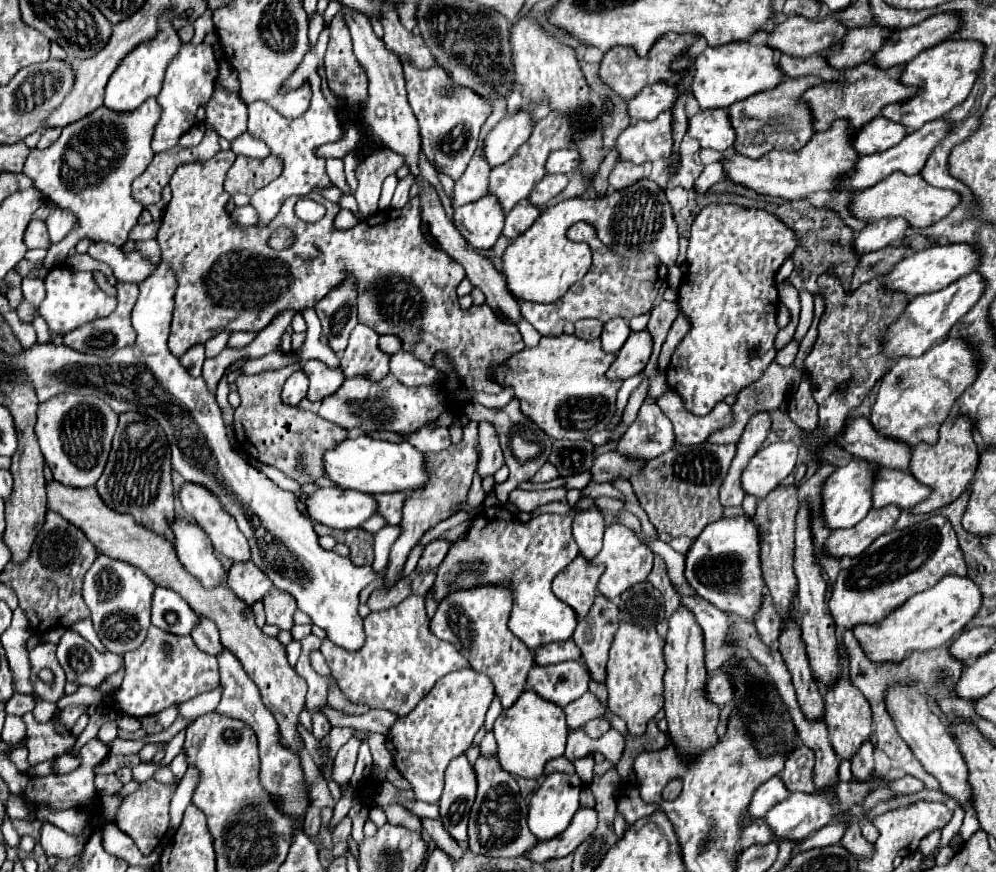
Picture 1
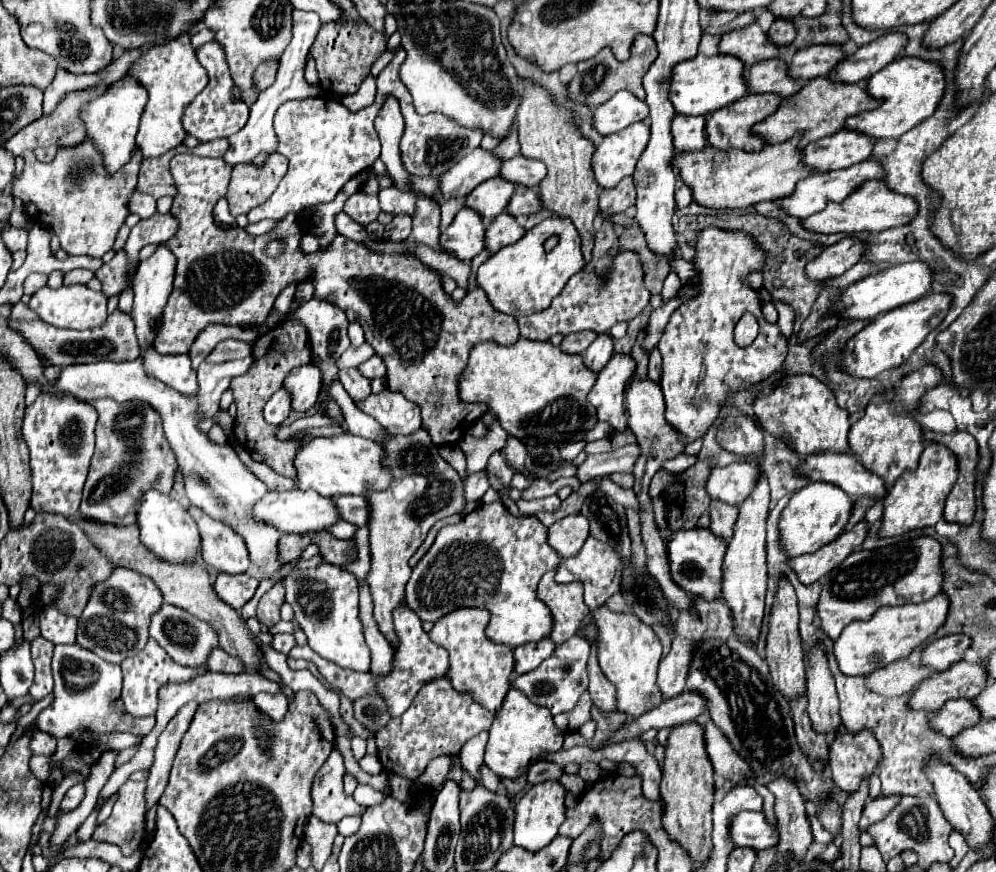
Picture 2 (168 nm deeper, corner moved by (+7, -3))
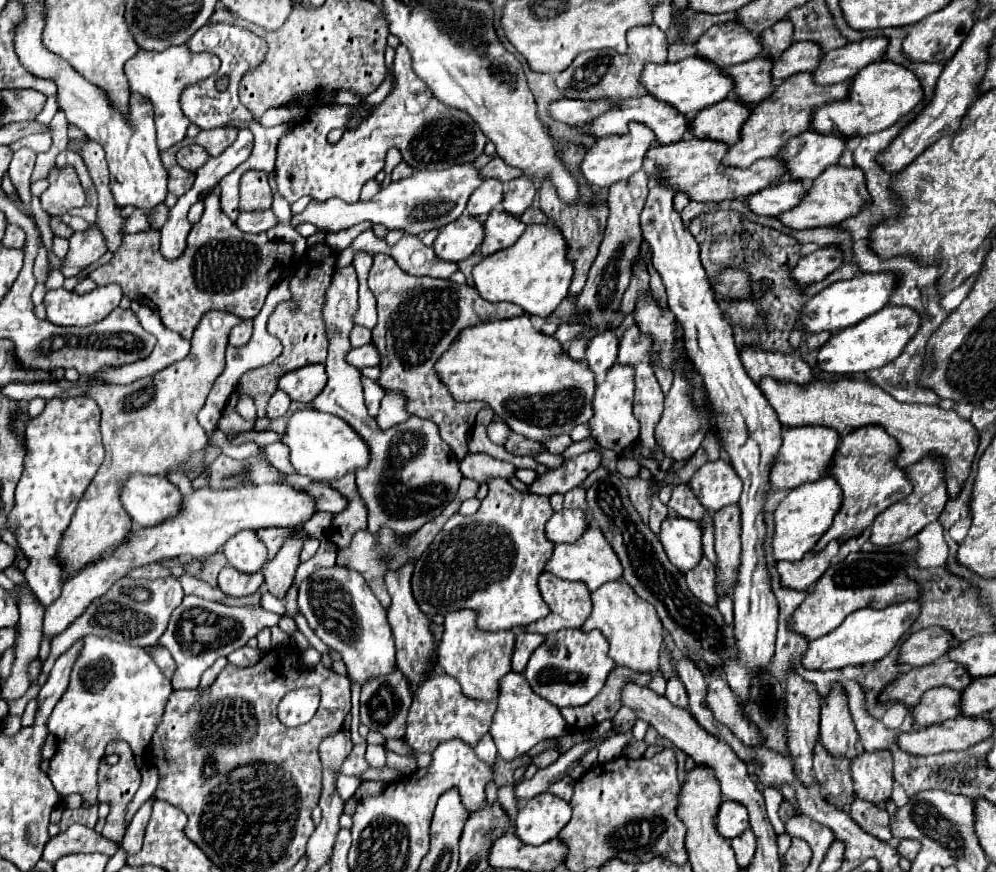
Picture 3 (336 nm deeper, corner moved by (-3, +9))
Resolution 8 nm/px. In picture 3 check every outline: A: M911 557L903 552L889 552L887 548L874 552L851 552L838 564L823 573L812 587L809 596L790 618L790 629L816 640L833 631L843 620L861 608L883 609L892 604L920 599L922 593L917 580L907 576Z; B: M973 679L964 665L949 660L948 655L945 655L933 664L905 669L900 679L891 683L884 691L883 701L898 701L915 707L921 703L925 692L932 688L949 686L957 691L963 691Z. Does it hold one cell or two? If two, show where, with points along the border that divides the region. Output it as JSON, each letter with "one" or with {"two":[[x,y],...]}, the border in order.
{"A":"one","B":"one"}

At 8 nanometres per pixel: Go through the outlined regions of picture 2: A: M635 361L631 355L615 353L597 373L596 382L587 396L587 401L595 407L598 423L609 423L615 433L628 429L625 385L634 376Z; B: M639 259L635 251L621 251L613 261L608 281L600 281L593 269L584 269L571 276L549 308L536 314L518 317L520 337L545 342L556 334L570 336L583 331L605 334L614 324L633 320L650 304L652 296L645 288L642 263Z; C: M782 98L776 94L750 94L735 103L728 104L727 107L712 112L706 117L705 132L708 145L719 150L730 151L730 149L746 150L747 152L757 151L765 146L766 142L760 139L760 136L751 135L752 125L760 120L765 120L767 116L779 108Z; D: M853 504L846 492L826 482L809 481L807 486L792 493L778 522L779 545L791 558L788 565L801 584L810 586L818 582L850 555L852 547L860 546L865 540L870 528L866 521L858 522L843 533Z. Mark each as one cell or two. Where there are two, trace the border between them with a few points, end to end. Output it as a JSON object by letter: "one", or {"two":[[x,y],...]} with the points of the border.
{"A":"one","B":"one","C":"one","D":{"two":[[842,533],[817,551],[796,555],[791,559]]}}

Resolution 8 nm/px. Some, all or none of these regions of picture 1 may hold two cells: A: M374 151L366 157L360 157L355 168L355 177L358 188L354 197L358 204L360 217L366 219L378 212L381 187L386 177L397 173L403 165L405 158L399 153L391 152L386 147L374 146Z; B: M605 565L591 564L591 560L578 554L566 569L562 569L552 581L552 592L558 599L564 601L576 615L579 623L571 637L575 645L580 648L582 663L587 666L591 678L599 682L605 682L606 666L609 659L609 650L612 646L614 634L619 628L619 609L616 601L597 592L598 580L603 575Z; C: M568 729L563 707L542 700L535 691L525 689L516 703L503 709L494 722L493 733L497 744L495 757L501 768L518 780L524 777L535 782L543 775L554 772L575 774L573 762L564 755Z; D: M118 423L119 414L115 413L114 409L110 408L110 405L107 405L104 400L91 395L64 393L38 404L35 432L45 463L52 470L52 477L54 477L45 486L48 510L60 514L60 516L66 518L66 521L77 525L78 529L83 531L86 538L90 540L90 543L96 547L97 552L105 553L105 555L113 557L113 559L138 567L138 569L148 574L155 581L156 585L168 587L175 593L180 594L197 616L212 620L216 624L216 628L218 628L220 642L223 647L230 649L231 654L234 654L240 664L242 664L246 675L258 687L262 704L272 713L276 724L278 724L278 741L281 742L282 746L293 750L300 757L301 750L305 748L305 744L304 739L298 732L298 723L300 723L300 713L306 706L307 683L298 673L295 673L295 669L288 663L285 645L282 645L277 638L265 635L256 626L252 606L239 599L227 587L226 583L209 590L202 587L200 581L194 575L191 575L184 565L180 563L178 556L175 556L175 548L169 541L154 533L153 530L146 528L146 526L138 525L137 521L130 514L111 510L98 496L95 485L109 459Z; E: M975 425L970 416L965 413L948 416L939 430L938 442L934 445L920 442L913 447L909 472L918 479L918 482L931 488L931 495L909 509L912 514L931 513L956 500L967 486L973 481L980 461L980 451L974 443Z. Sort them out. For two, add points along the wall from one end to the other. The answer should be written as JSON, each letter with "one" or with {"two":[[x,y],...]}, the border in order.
{"A":"one","B":{"two":[[597,592],[594,595],[589,610],[579,620]]},"C":{"two":[[563,755],[552,758],[544,766],[543,772],[545,774]]},"D":{"two":[[54,480],[74,487],[94,486]]},"E":"one"}

